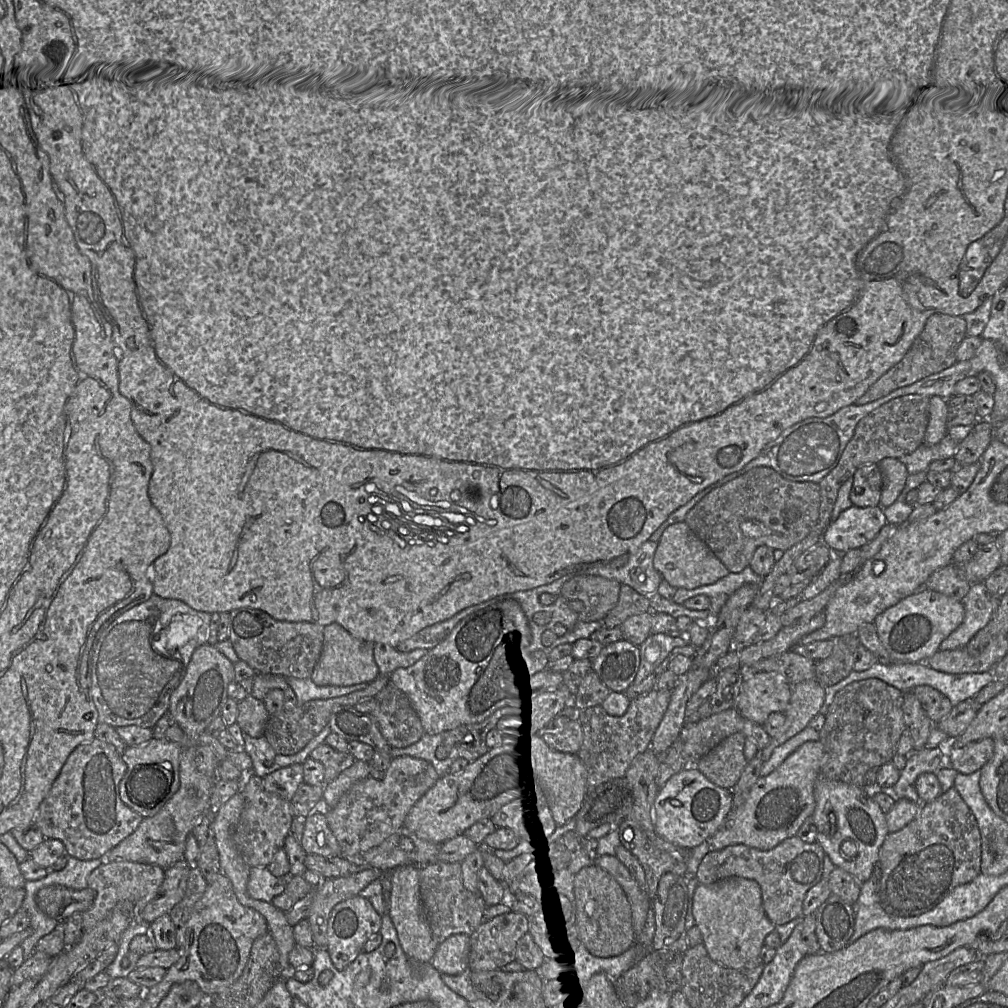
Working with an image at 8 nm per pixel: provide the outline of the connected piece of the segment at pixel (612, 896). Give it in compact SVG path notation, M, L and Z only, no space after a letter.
M594 863L583 867L573 877L576 899L576 927L579 940L589 953L609 958L621 955L635 944L630 903L619 883Z

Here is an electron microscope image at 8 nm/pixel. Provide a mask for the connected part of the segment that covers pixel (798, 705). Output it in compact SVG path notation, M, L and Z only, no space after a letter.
M816 680L804 681L794 685L791 685L791 697L789 705L784 712L785 724L782 732L775 738L771 738L769 744L761 749L762 761L767 761L773 750L786 742L788 739L802 731L808 726L809 721L819 713L821 706L823 705L825 697L824 687L820 685Z

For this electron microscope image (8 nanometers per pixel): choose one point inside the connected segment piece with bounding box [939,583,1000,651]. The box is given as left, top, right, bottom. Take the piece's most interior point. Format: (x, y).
(979, 605)

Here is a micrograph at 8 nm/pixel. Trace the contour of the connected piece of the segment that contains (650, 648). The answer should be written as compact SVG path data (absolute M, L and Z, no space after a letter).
M663 633L650 634L639 646L640 664L633 683L639 684L661 664L675 647L690 644L686 634L669 636Z

